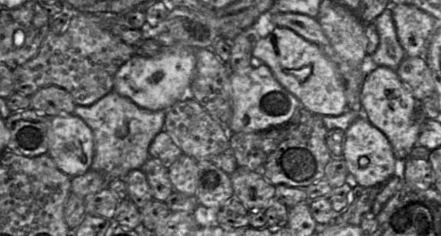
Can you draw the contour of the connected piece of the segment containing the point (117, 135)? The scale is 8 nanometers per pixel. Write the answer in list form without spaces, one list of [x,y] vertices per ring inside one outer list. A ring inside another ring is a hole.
[[[115,91],[90,106],[76,105],[73,114],[81,118],[93,132],[94,157],[87,173],[71,178],[71,193],[84,199],[108,188],[110,181],[124,179],[132,170],[141,170],[151,158],[148,149],[152,140],[164,130],[166,113],[166,110],[142,109]]]

